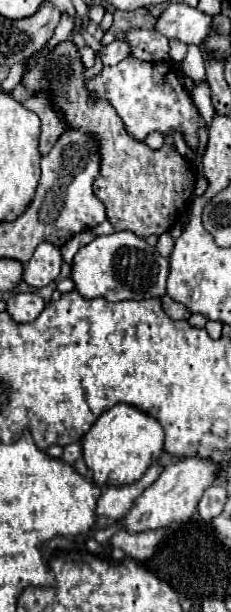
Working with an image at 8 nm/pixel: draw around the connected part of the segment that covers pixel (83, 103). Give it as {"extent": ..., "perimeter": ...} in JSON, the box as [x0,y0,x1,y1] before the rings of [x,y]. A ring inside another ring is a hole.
{"extent":[22,41,196,239],"perimeter":[[[64,41],[46,59],[38,59],[30,67],[30,71],[24,73],[22,81],[32,93],[48,87],[50,97],[54,95],[52,103],[58,111],[64,113],[66,123],[74,129],[98,137],[102,169],[100,177],[94,181],[94,193],[106,205],[110,223],[118,231],[130,231],[142,239],[148,235],[166,233],[174,223],[172,215],[184,211],[184,207],[188,205],[190,193],[196,183],[188,161],[168,145],[152,151],[148,145],[134,141],[134,137],[126,133],[122,119],[116,115],[114,107],[108,101],[90,101],[82,73],[84,69],[76,45],[72,41]]]}

